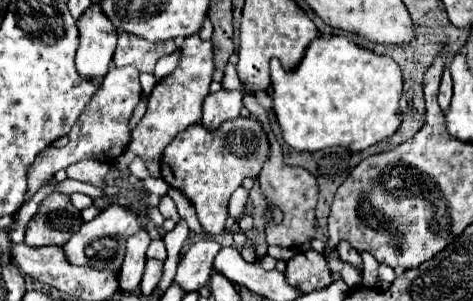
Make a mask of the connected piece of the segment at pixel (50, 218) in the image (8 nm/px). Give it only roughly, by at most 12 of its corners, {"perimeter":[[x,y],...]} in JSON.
{"perimeter":[[53,192],[25,228],[27,246],[63,246],[81,212]]}

